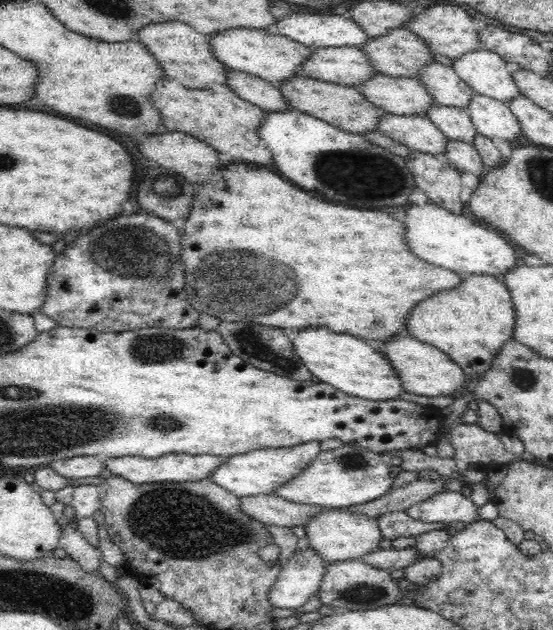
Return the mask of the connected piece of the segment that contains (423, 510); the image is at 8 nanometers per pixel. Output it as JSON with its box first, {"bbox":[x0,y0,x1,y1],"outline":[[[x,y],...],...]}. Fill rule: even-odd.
{"bbox":[406,491,478,523],"outline":[[[443,491],[431,496],[429,500],[424,500],[419,504],[410,506],[406,511],[409,518],[421,520],[422,522],[467,522],[473,523],[478,521],[478,506],[472,503],[472,498],[464,496],[460,491]]]}

